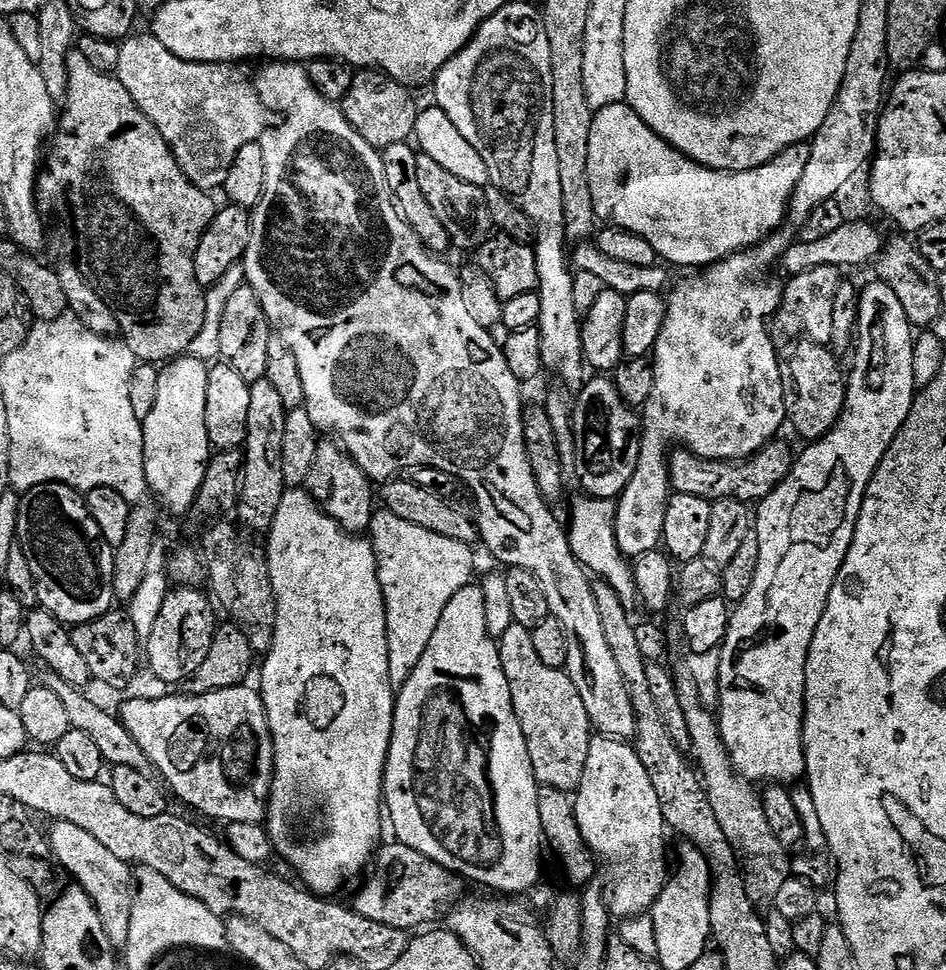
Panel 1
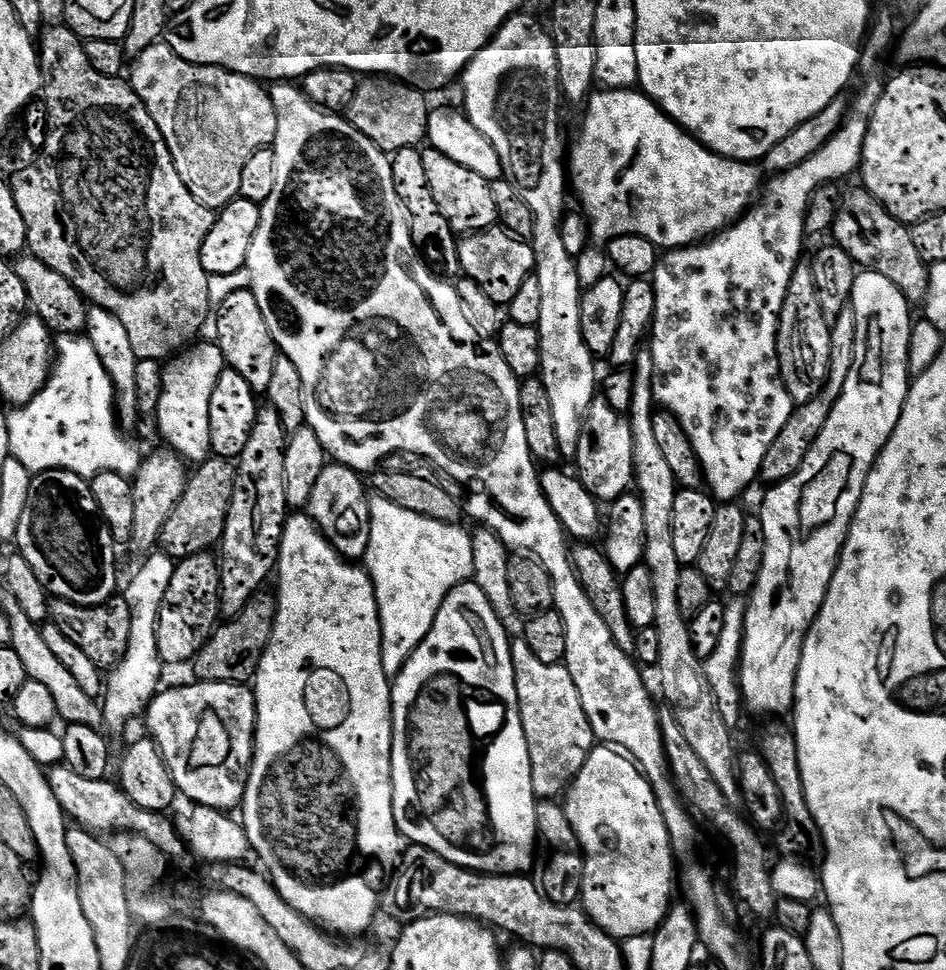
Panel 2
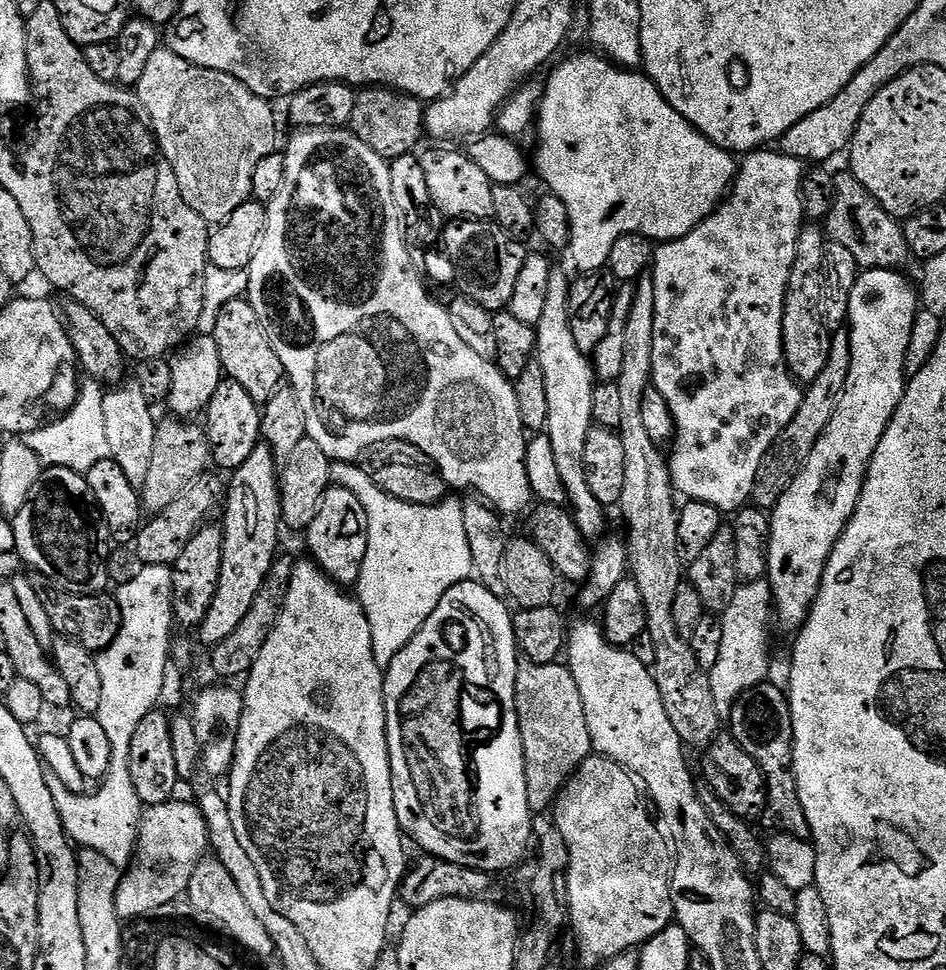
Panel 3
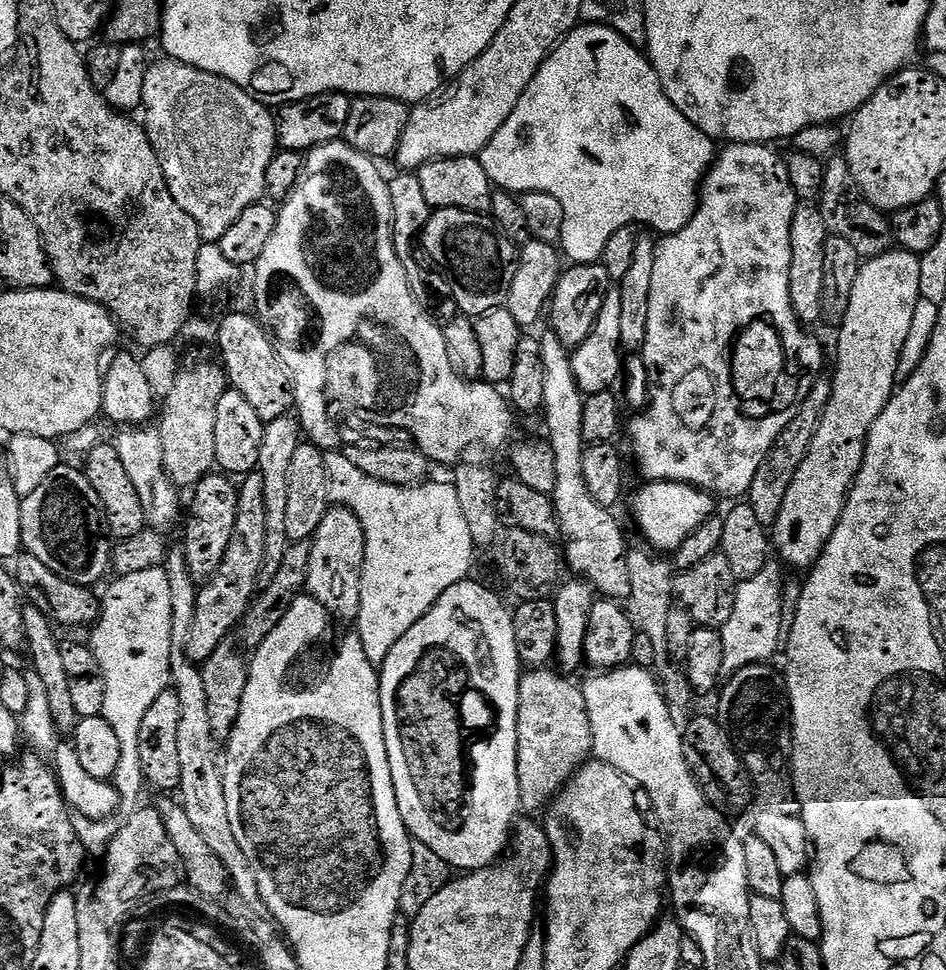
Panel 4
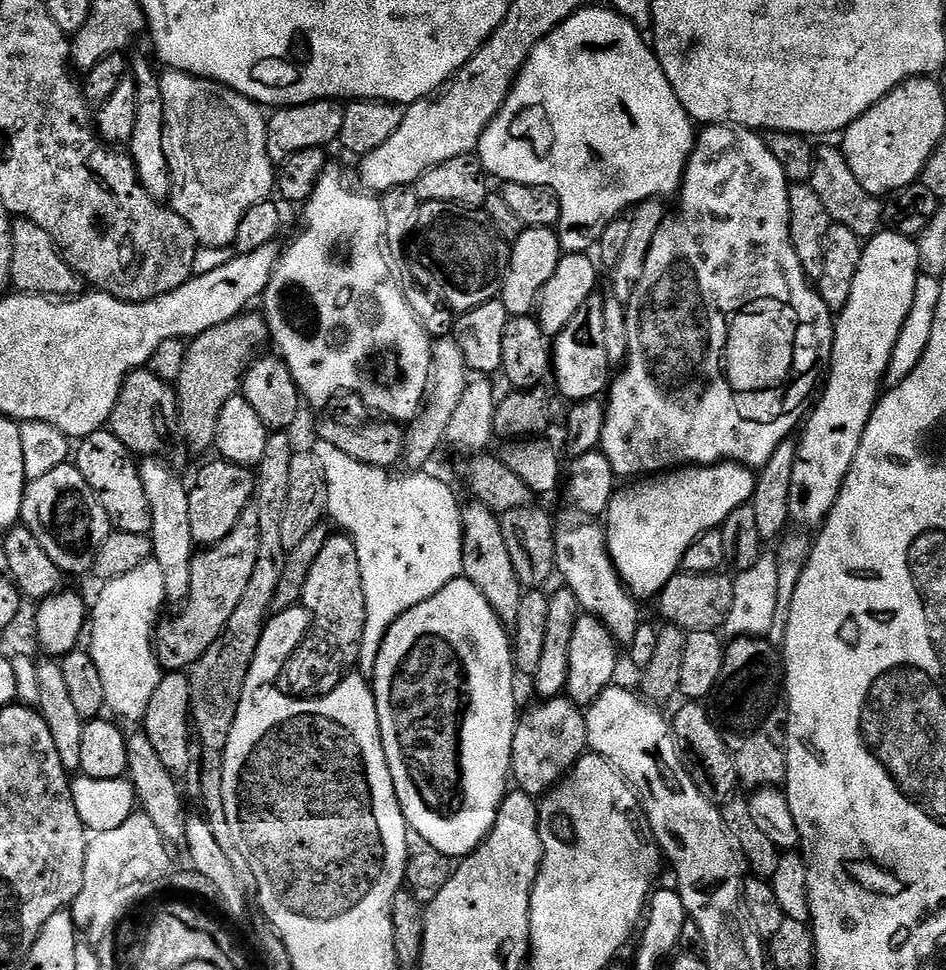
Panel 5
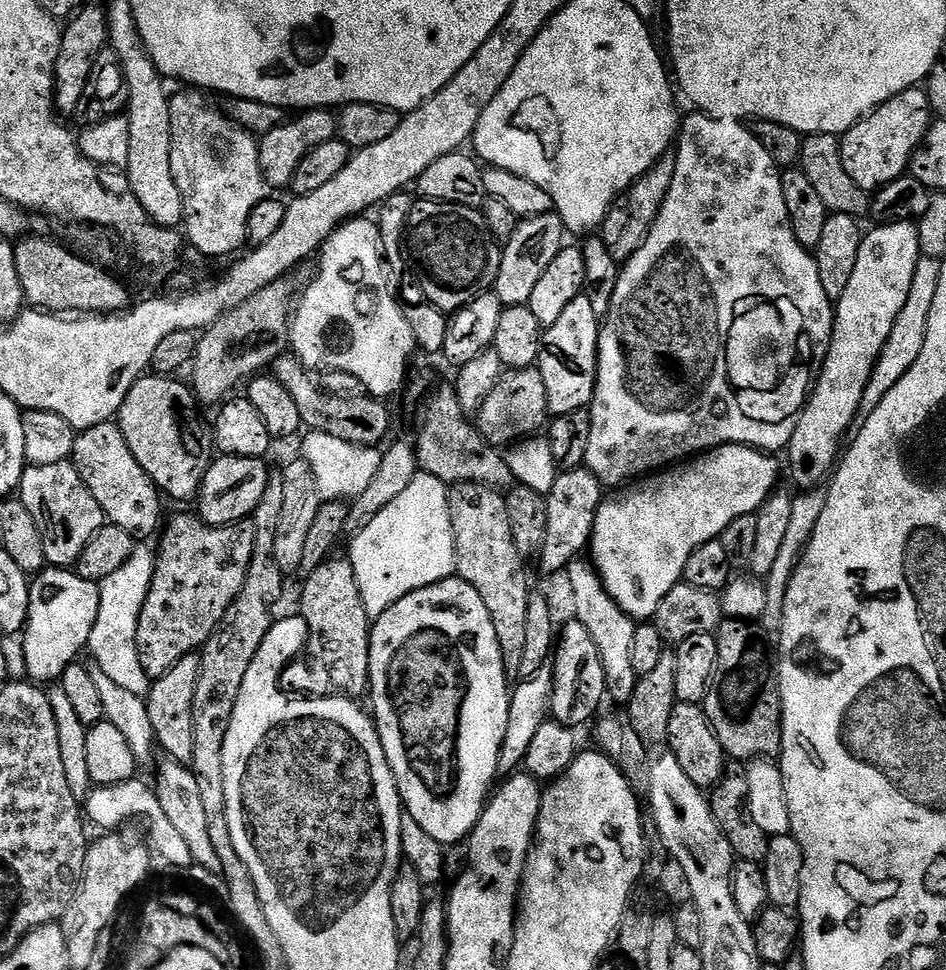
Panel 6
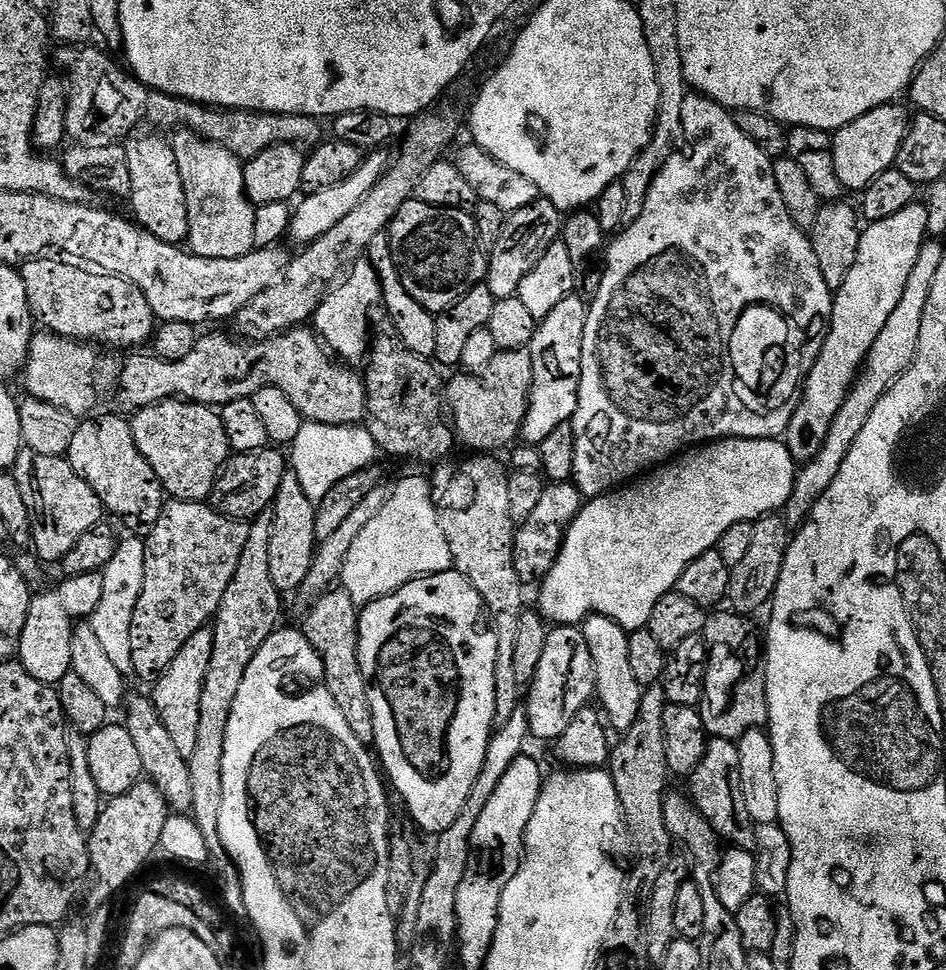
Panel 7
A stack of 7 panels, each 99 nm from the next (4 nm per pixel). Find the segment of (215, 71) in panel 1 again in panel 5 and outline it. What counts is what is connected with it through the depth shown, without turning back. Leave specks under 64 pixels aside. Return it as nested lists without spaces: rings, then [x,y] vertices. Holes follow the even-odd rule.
[[[175,70],[165,71],[160,76],[160,89],[162,90],[162,106],[164,107],[164,145],[166,146],[166,162],[172,175],[172,195],[170,197],[170,207],[179,214],[194,230],[197,241],[203,247],[226,248],[236,243],[238,226],[242,218],[246,218],[246,210],[258,202],[269,199],[273,195],[276,187],[276,172],[270,154],[266,150],[266,134],[268,133],[268,121],[261,105],[248,96],[228,88],[225,84],[219,84],[213,80],[207,80],[205,76],[192,76],[189,72],[177,72]]]

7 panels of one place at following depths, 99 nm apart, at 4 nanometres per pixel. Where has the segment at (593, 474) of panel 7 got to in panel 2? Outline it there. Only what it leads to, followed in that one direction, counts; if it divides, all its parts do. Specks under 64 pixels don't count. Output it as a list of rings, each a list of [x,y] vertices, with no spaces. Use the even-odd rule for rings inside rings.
[[[891,7],[884,8],[873,15],[867,33],[864,37],[864,43],[860,49],[860,63],[858,65],[859,75],[865,76],[865,80],[861,82],[860,89],[856,92],[856,97],[851,97],[848,106],[848,116],[844,120],[844,126],[840,128],[826,142],[826,146],[822,146],[822,150],[818,150],[810,158],[806,158],[806,162],[802,162],[798,166],[789,168],[786,172],[773,175],[773,180],[769,182],[768,189],[759,197],[760,205],[756,209],[745,211],[744,215],[739,217],[731,226],[723,229],[719,234],[711,237],[707,242],[697,242],[687,248],[678,248],[668,250],[659,257],[658,263],[654,269],[654,287],[656,289],[656,316],[652,319],[650,329],[650,345],[652,353],[652,361],[656,367],[654,373],[654,392],[660,400],[665,404],[667,411],[679,420],[683,426],[685,434],[690,438],[692,449],[696,452],[696,457],[700,460],[703,479],[706,481],[707,487],[710,489],[711,495],[720,502],[736,502],[741,498],[740,495],[751,486],[752,483],[757,483],[760,475],[760,467],[762,466],[762,458],[766,458],[766,450],[770,450],[770,446],[774,442],[774,438],[778,438],[778,434],[782,430],[782,426],[786,426],[786,422],[792,416],[794,401],[786,390],[784,379],[780,377],[780,360],[776,357],[776,329],[780,322],[780,311],[784,305],[784,299],[788,293],[790,286],[790,278],[794,274],[796,265],[801,263],[800,247],[804,244],[804,236],[806,237],[806,229],[804,226],[804,218],[808,211],[808,199],[812,193],[820,187],[821,184],[831,184],[840,182],[843,176],[848,176],[851,172],[855,173],[860,167],[860,160],[864,157],[864,143],[866,142],[866,134],[870,130],[870,122],[874,114],[874,106],[878,106],[878,98],[882,98],[884,93],[885,77],[876,76],[876,71],[880,68],[880,63],[884,60],[884,55],[888,52],[888,47],[893,47],[894,41],[898,36],[898,28],[896,32],[896,20],[892,17],[893,9]]]

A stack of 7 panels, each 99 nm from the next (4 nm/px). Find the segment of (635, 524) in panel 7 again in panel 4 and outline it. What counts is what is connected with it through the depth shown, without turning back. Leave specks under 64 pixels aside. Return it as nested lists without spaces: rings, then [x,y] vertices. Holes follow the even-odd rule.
[[[653,480],[643,486],[645,488],[640,489],[632,500],[632,516],[636,519],[641,534],[649,540],[645,541],[659,553],[675,553],[676,548],[682,546],[682,542],[686,542],[686,538],[714,514],[712,493],[703,492],[692,484]]]

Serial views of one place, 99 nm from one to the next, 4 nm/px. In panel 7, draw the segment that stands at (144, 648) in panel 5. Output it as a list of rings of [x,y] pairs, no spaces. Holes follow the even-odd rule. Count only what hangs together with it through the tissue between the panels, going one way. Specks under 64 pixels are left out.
[[[132,534],[129,540],[121,539],[116,545],[114,558],[104,567],[102,582],[102,602],[94,610],[90,618],[94,635],[102,641],[106,655],[110,662],[118,666],[118,670],[125,674],[132,672],[130,658],[130,622],[134,622],[134,606],[138,606],[138,598],[142,594],[144,581],[144,567],[146,566],[145,541],[139,535]]]

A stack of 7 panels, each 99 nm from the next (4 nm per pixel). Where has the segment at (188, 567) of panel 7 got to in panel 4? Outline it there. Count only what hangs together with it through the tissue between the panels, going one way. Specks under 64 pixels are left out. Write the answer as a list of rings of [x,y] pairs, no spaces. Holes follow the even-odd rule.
[[[259,471],[249,472],[243,477],[239,490],[238,522],[234,526],[234,538],[230,538],[230,546],[226,546],[226,558],[222,558],[222,566],[196,593],[194,626],[190,629],[190,642],[184,652],[201,666],[224,640],[239,629],[240,620],[252,604],[261,583],[260,571],[266,554],[266,493]]]

